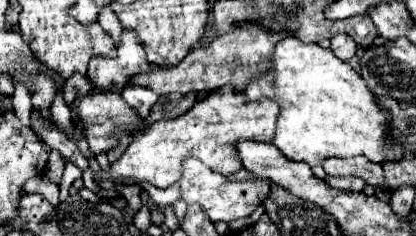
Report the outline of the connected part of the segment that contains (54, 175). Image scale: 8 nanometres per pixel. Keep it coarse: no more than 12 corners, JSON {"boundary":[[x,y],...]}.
{"boundary":[[52,149],[45,176],[59,184],[65,168],[64,158]]}

